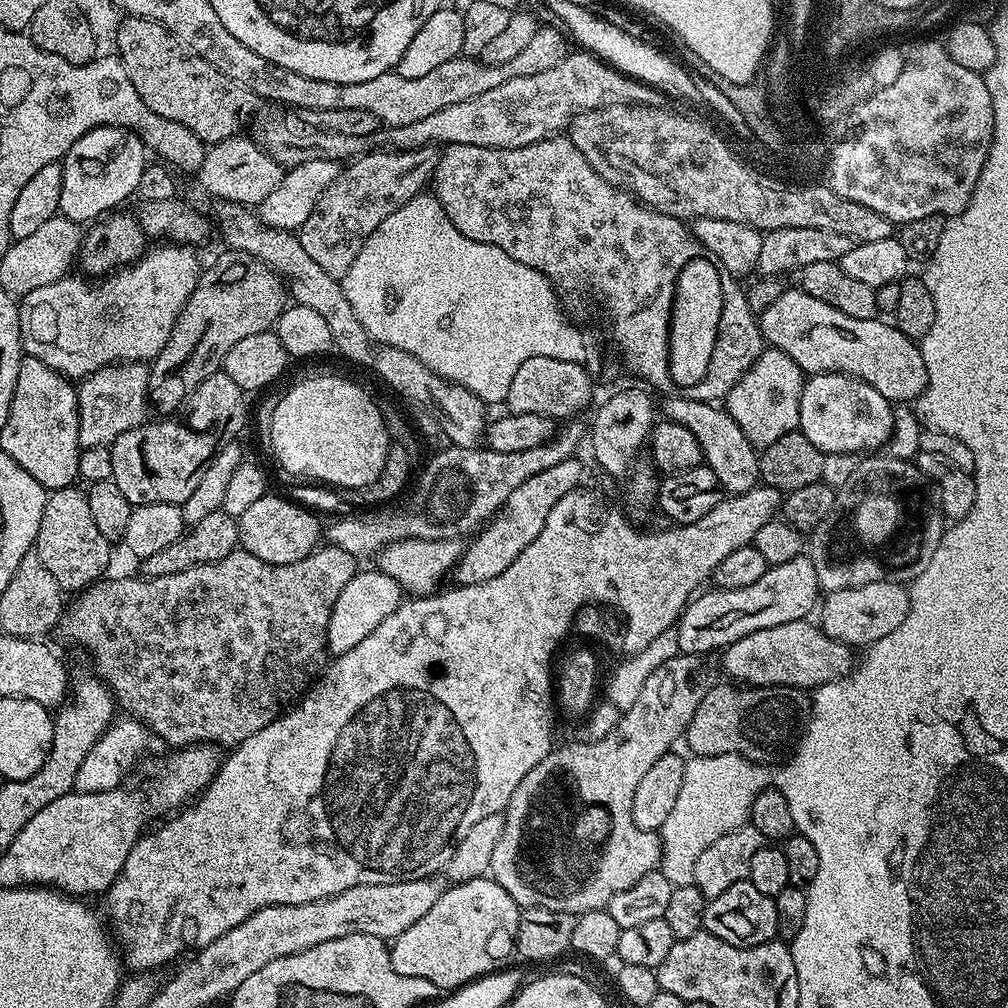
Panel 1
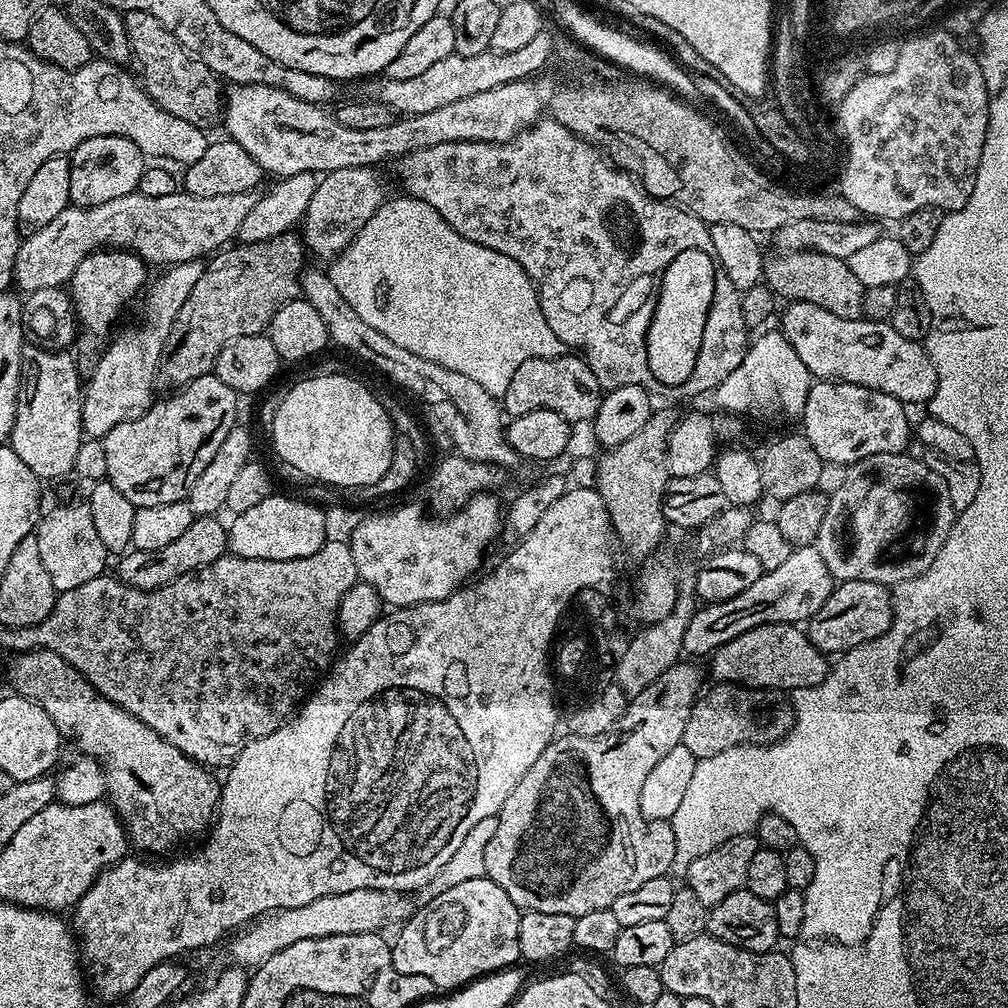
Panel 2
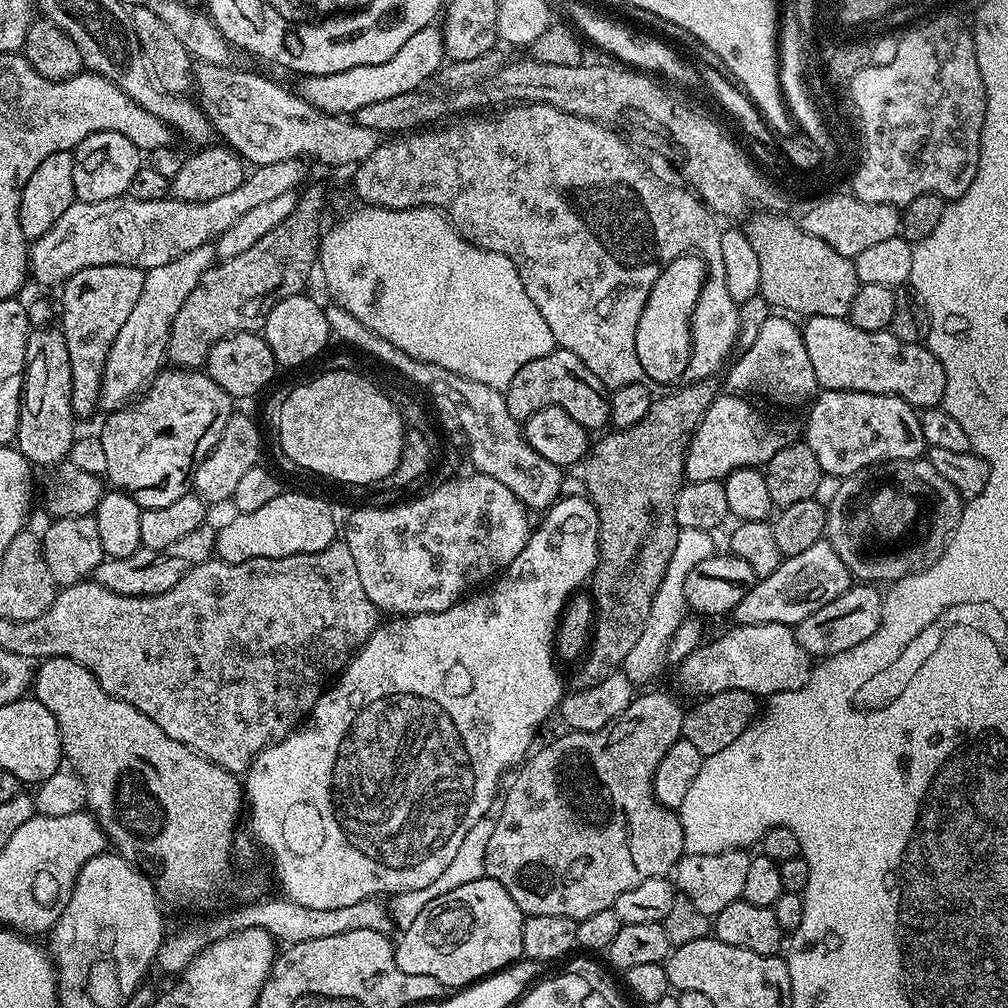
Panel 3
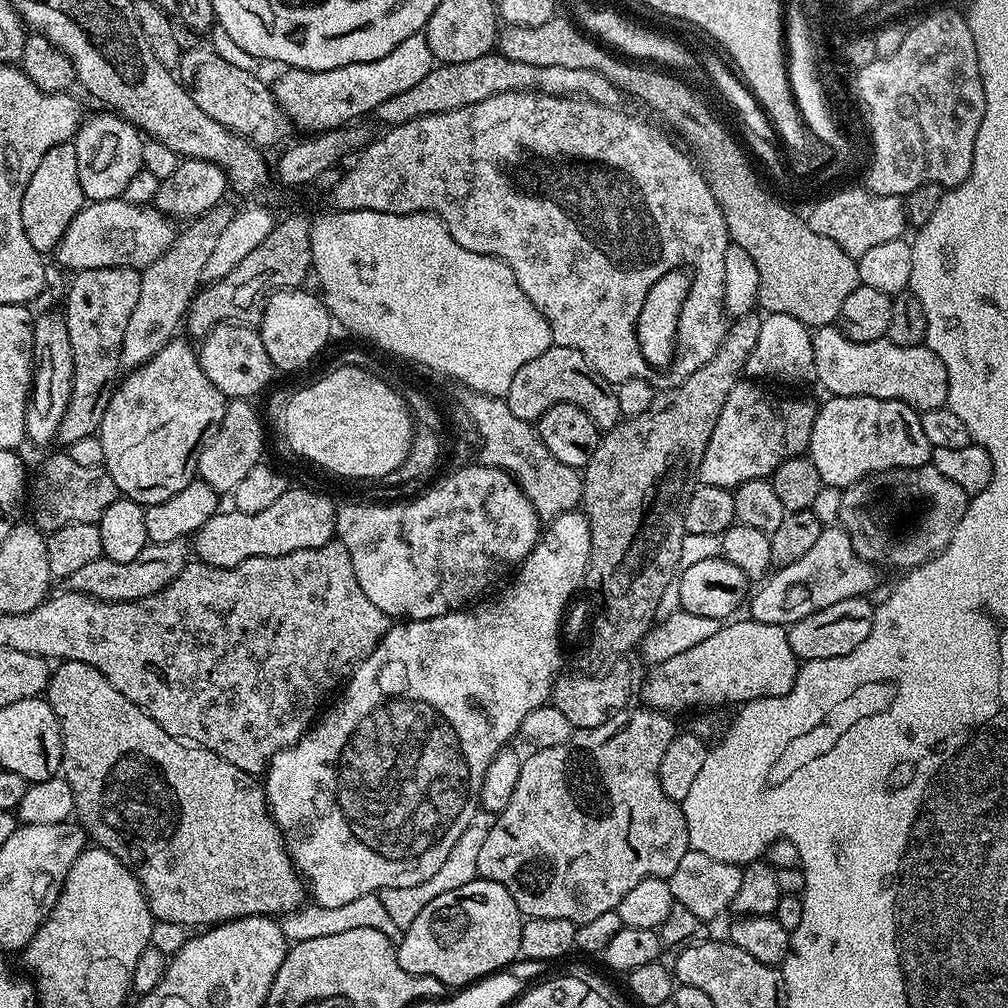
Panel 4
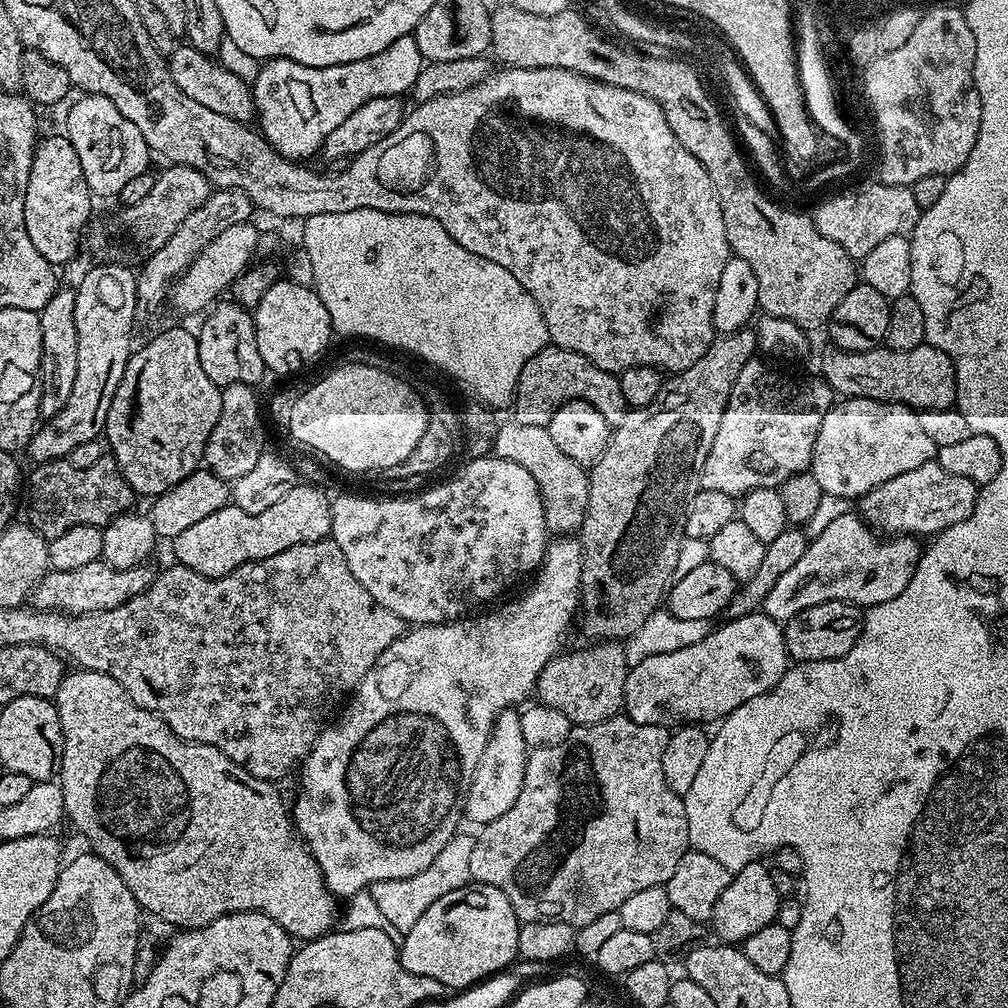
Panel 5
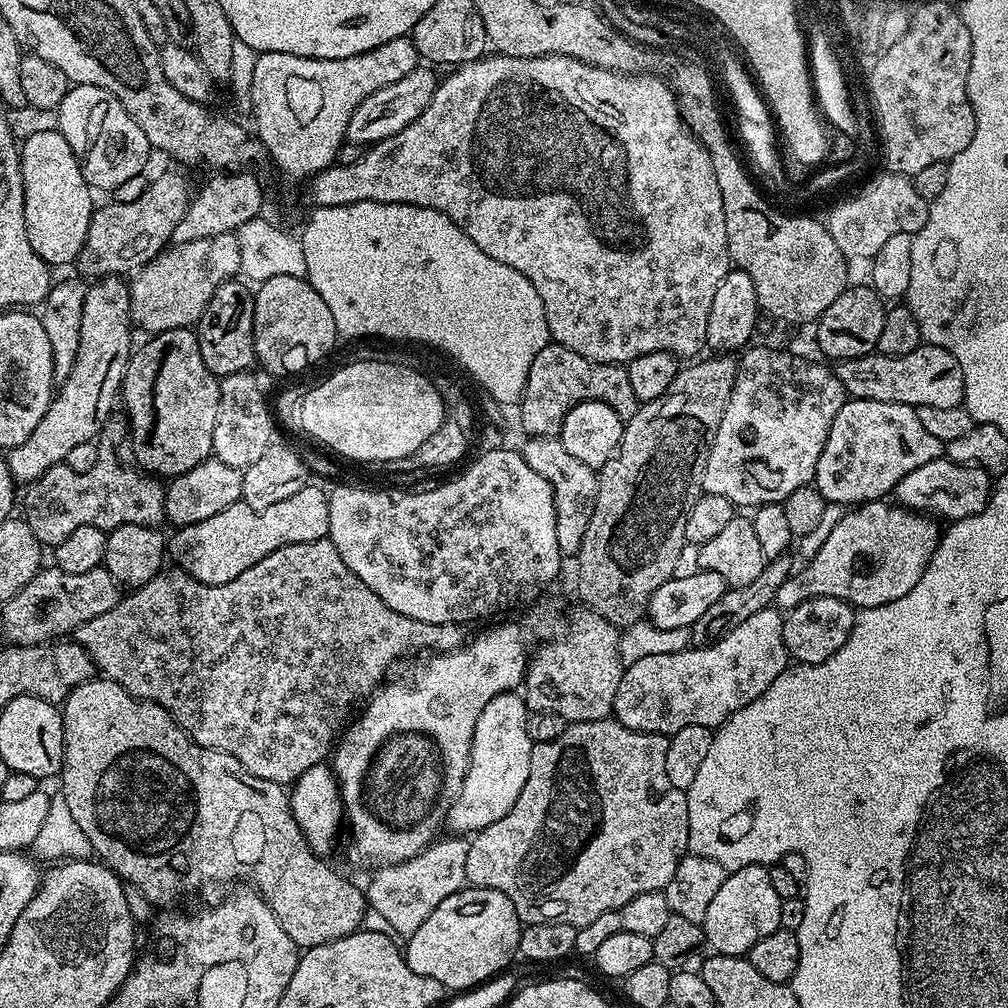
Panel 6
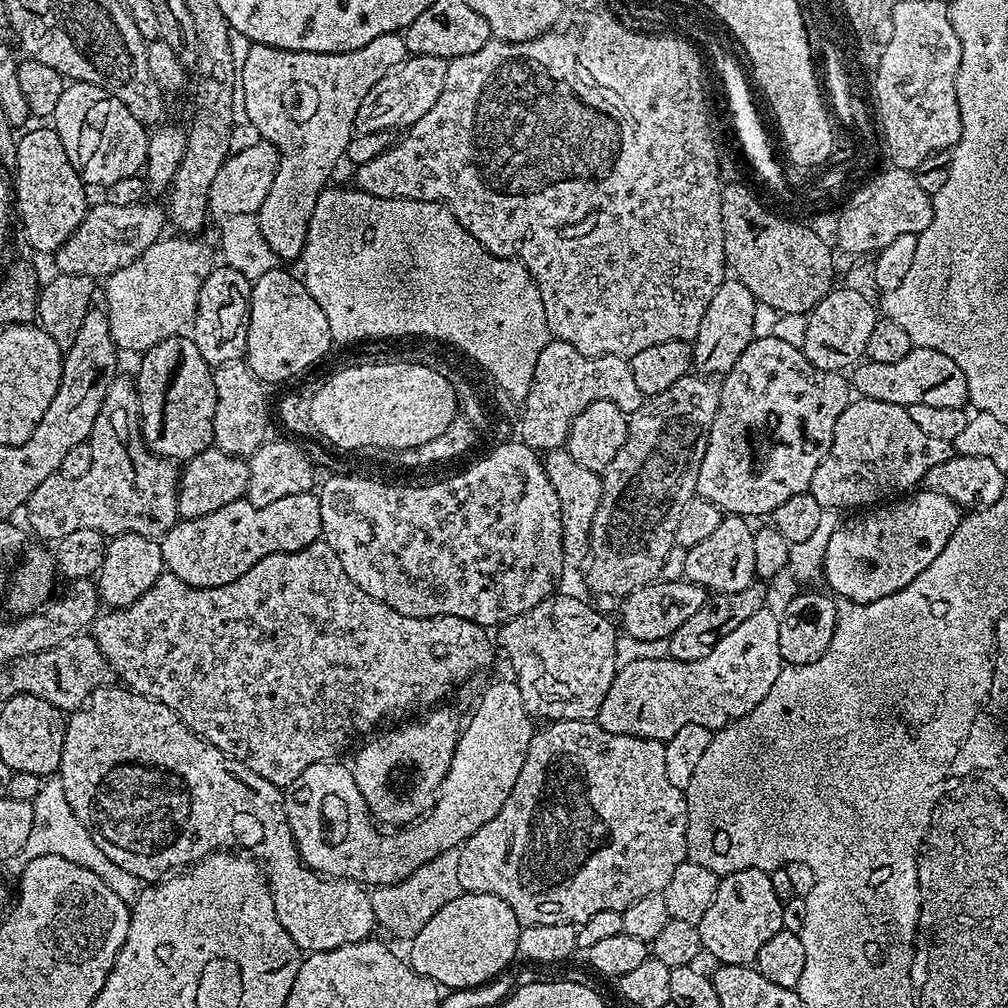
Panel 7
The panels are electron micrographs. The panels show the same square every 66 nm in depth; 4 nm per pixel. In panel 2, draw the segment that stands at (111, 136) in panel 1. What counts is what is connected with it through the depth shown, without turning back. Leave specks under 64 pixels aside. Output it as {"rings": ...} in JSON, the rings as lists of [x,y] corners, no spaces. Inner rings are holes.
{"rings":[[[99,136],[82,142],[70,154],[70,201],[77,208],[93,208],[102,206],[102,202],[114,202],[114,198],[122,198],[136,191],[138,178],[142,178],[142,170],[146,166],[145,153],[127,136]]]}

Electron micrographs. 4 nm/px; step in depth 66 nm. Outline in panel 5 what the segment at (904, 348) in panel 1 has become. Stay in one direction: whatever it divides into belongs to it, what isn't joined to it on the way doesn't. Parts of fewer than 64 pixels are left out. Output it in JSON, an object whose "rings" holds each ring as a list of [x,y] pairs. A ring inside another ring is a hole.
{"rings":[[[922,343],[914,350],[895,352],[881,346],[865,352],[847,352],[835,346],[820,360],[819,375],[844,398],[887,400],[906,404],[913,410],[950,408],[956,402],[956,371],[954,362],[941,348]]]}

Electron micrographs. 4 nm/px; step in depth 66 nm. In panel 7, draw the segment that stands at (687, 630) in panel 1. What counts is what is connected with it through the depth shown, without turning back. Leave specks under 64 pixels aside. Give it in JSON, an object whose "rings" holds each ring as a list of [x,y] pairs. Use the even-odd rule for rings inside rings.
{"rings":[[[916,490],[903,498],[884,502],[849,516],[852,517],[849,520],[847,517],[836,527],[826,546],[822,580],[823,583],[829,584],[827,587],[837,597],[852,600],[856,604],[865,604],[874,602],[878,598],[886,598],[910,586],[910,582],[914,582],[914,578],[918,578],[918,574],[922,574],[922,570],[926,570],[926,566],[930,566],[930,562],[934,562],[934,558],[942,554],[946,542],[950,542],[954,530],[958,530],[962,519],[962,508],[950,498],[946,498],[946,494]]]}

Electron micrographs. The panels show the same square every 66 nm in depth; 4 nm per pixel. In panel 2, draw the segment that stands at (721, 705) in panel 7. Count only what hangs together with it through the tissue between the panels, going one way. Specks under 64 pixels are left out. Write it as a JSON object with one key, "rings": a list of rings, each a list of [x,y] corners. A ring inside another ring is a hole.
{"rings":[[[763,624],[711,653],[712,680],[726,684],[745,684],[747,688],[795,690],[809,688],[828,677],[830,660],[810,642],[807,631],[794,624]]]}

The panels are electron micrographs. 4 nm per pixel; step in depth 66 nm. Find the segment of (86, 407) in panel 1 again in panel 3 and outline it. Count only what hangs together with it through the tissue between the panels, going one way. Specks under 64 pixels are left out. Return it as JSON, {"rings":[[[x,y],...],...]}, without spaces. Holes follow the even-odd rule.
{"rings":[[[203,244],[174,262],[166,262],[166,266],[154,266],[145,271],[142,294],[134,310],[130,310],[130,318],[126,318],[122,330],[118,330],[118,338],[114,338],[114,346],[110,346],[110,358],[106,358],[106,370],[102,370],[100,408],[105,413],[115,412],[135,401],[161,371],[168,355],[172,323],[178,318],[178,310],[182,310],[182,302],[186,302],[190,290],[198,286],[202,274],[217,260],[215,247]]]}

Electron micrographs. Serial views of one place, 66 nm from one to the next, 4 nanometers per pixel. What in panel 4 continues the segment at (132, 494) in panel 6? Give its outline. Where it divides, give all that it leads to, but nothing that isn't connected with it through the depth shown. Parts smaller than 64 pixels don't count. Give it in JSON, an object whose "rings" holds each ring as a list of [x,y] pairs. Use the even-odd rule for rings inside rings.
{"rings":[[[66,454],[48,456],[41,462],[36,477],[30,480],[30,500],[31,496],[31,523],[45,534],[78,522],[99,524],[106,506],[118,499],[114,478],[110,478],[105,468],[78,466],[78,462]]]}

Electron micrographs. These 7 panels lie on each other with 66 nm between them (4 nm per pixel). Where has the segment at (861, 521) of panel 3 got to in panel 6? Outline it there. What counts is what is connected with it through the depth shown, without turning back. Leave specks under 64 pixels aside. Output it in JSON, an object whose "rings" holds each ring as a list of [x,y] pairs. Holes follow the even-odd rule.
{"rings":[[[941,458],[934,462],[926,462],[926,466],[918,466],[918,470],[906,474],[906,478],[902,478],[902,482],[896,487],[894,496],[897,501],[903,502],[917,512],[931,514],[936,518],[945,516],[945,521],[955,522],[962,518],[977,516],[988,504],[993,487],[994,480],[987,468],[978,468],[970,464],[956,464],[952,460]]]}

